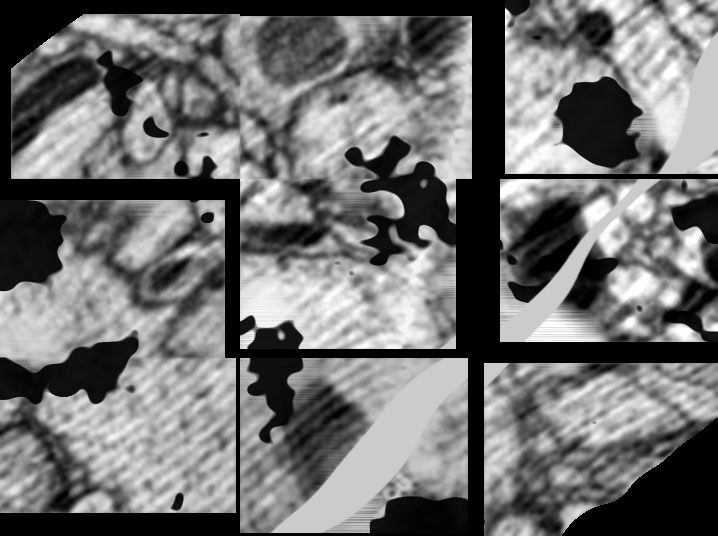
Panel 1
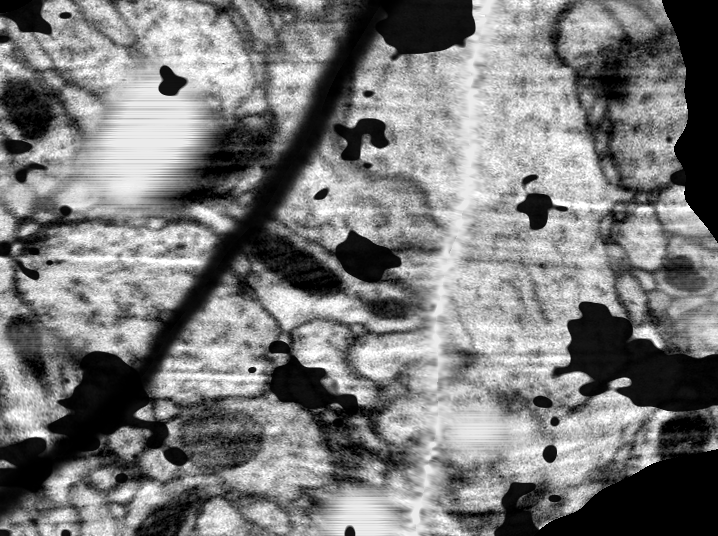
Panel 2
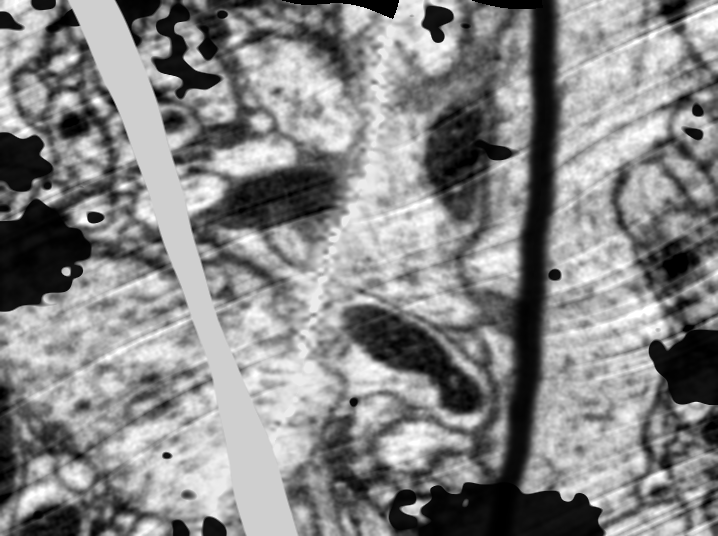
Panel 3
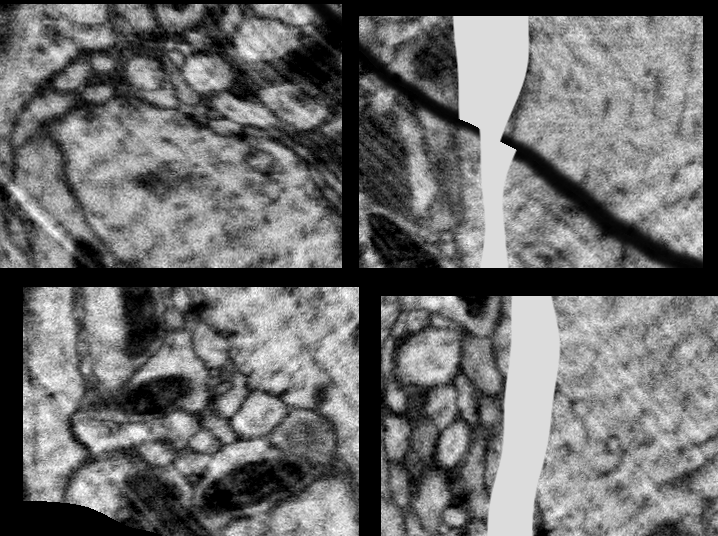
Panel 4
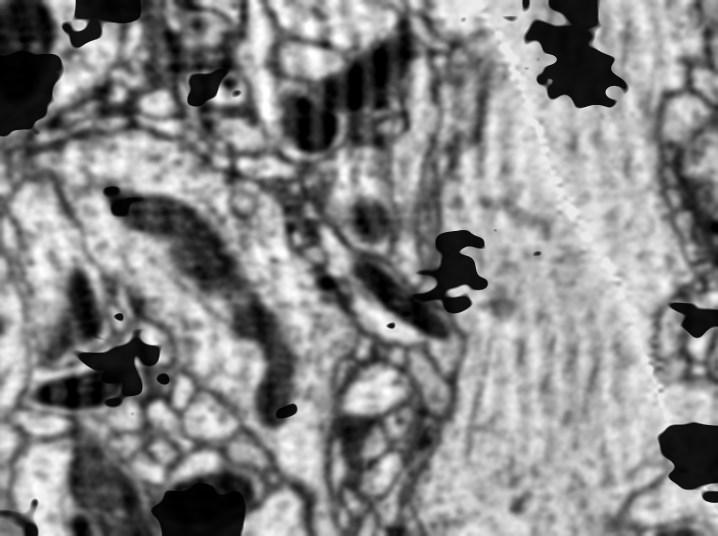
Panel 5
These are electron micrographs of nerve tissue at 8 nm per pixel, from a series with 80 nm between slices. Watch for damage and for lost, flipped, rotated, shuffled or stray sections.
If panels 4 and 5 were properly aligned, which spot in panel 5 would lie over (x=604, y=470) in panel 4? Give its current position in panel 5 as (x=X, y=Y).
(x=500, y=505)

